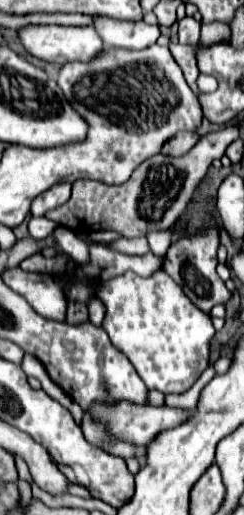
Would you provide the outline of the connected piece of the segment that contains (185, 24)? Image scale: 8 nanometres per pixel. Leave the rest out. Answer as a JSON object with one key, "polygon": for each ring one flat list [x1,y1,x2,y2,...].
{"polygon":[[183,18,179,22,179,44,199,44,201,24,195,18]]}

